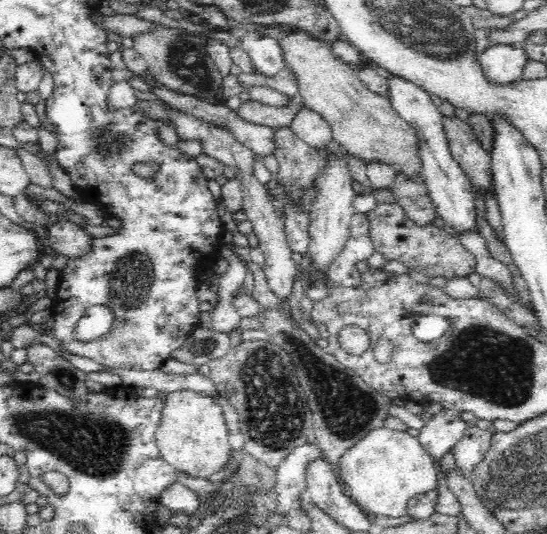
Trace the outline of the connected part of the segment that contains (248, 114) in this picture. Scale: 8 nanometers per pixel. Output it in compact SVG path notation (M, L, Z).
M300 93L287 96L283 105L262 104L258 101L247 100L236 110L246 121L263 124L272 128L290 127L296 113L303 107Z

